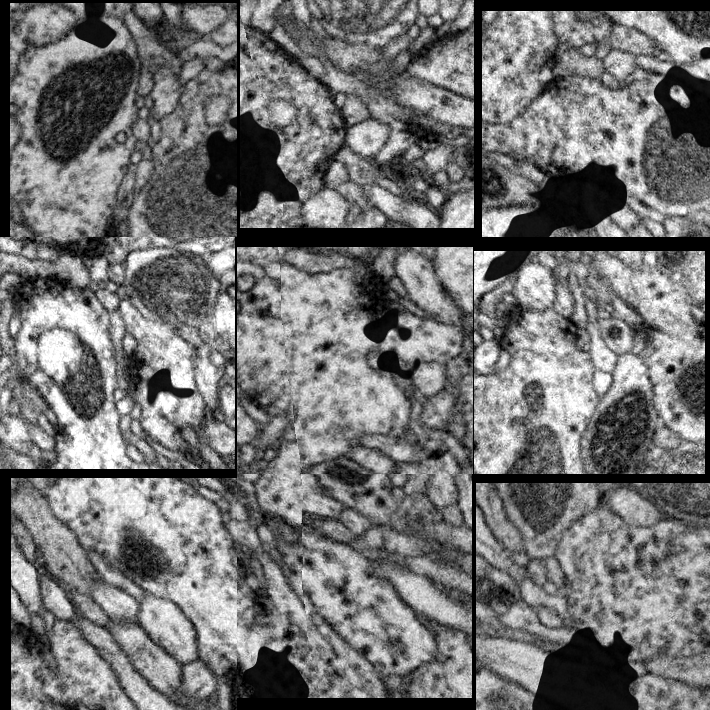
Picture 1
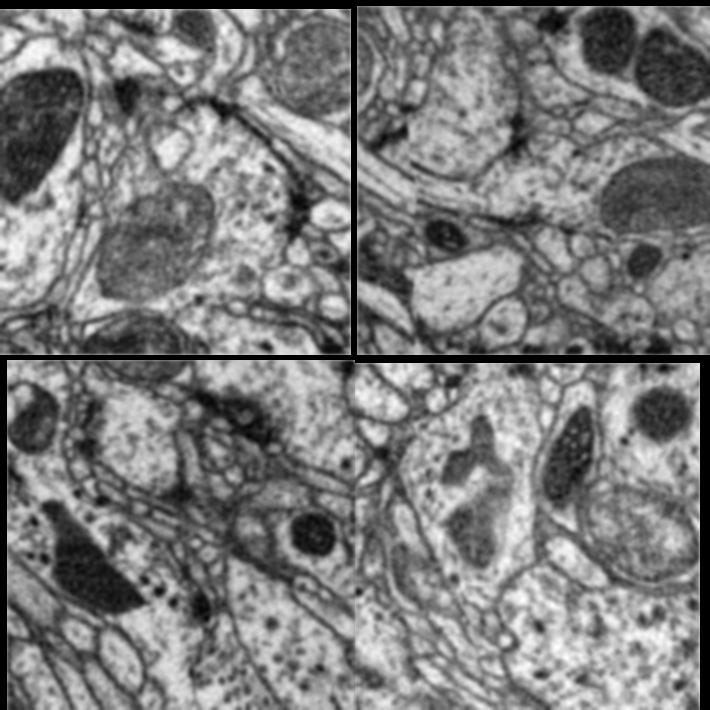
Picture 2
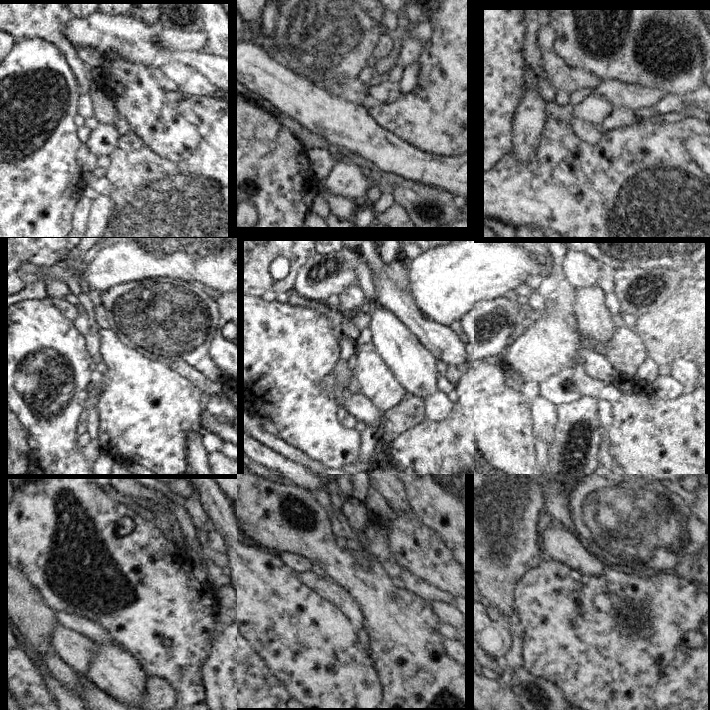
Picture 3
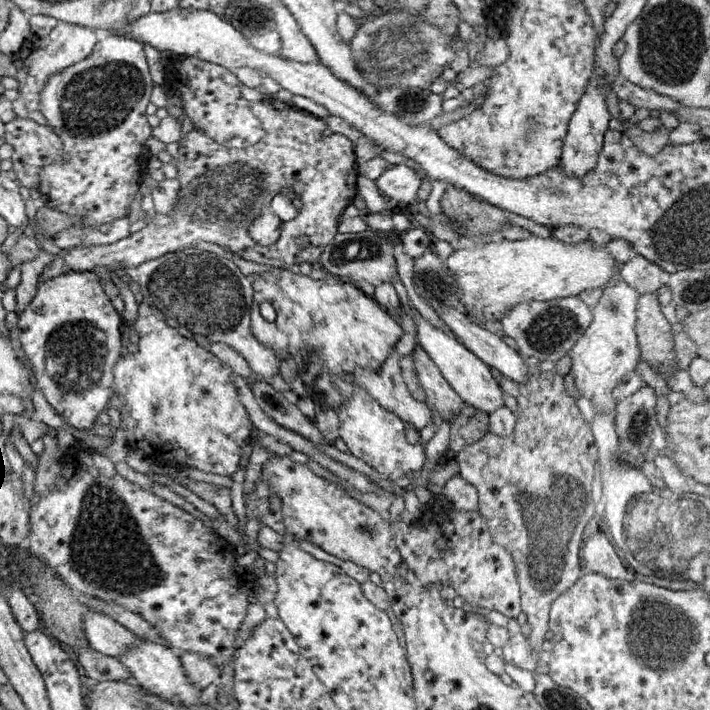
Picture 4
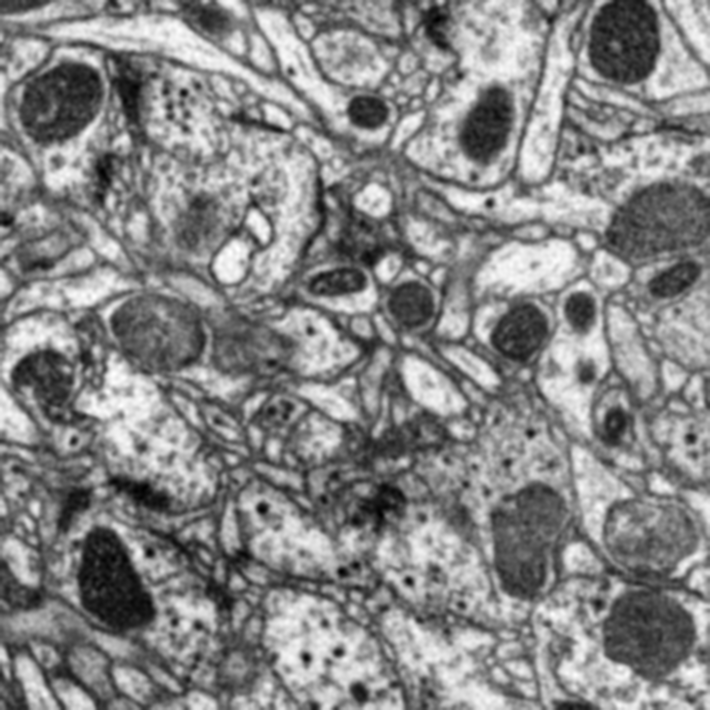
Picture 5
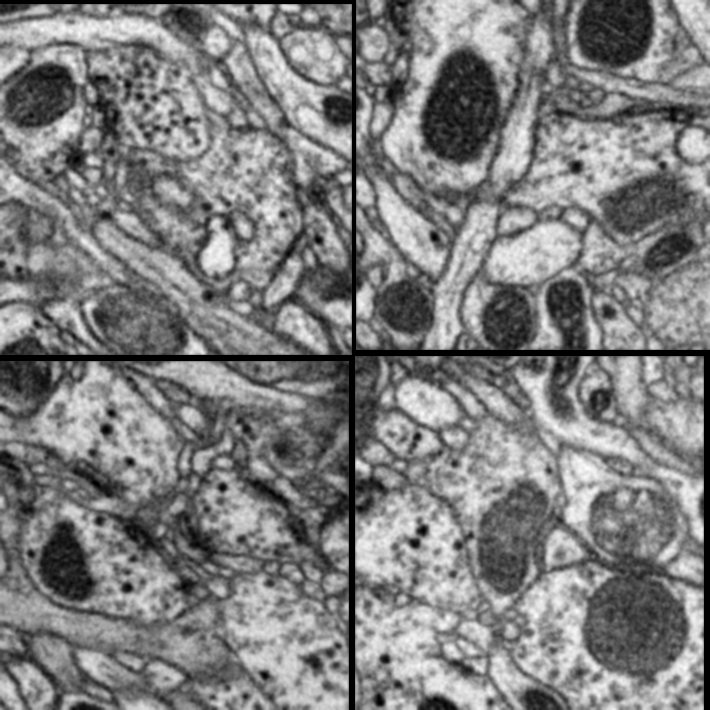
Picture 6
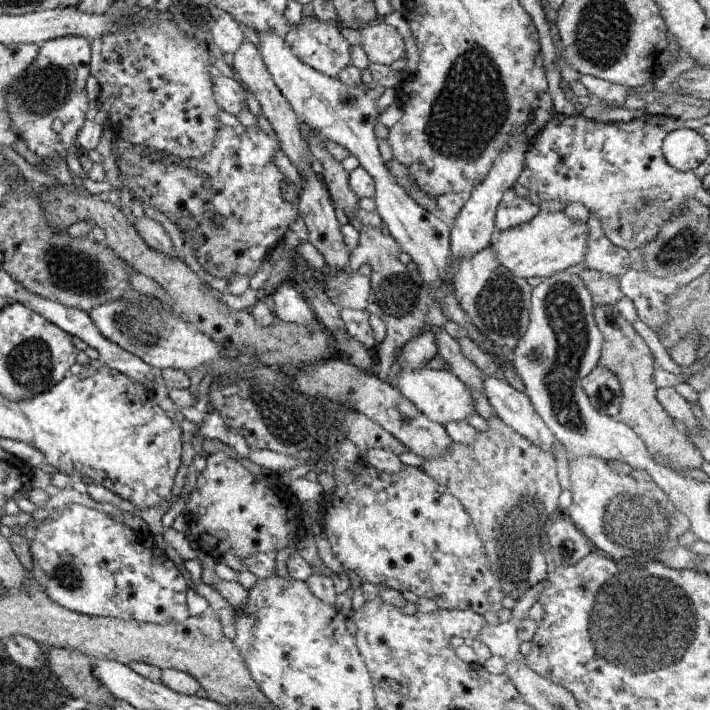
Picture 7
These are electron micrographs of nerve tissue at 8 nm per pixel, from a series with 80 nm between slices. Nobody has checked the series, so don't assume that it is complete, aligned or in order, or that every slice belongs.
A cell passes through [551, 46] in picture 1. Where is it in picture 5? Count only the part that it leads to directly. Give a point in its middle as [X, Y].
[471, 138]

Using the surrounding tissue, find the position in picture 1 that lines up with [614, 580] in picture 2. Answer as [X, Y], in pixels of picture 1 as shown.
[660, 518]

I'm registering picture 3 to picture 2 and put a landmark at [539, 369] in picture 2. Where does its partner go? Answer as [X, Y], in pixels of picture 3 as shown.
[532, 383]

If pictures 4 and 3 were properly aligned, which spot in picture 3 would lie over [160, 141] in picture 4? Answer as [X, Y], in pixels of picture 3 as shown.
[92, 154]

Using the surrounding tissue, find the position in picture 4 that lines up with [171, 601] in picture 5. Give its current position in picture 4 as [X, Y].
[177, 564]

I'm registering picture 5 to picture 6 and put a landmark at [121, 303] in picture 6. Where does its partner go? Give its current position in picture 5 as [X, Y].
[142, 310]

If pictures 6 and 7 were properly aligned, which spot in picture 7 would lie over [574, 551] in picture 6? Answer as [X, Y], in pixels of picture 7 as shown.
[578, 548]

